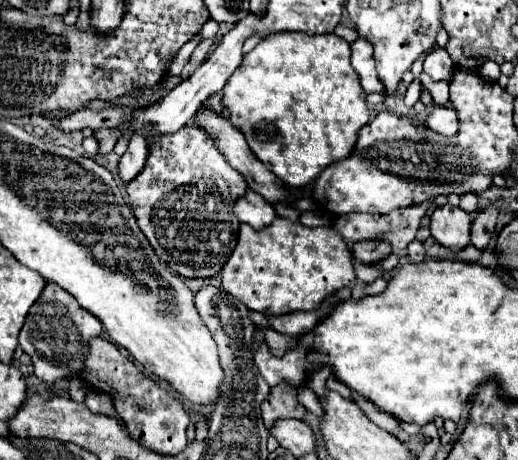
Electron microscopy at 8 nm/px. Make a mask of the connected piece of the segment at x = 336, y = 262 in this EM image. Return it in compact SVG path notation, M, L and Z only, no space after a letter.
M277 217L261 231L241 225L237 247L221 271L221 289L241 301L247 309L263 315L313 311L331 293L343 287L355 287L355 259L365 265L377 265L391 255L391 247L385 241L357 241L351 245L351 251L343 237L331 227L311 229L285 217Z

